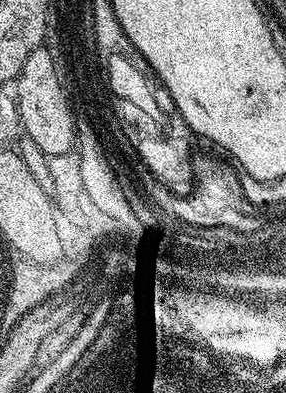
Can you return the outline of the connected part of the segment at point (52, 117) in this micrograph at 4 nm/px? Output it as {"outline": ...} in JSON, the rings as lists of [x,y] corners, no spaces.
{"outline":[[[31,53],[29,60],[24,60],[24,67],[20,67],[20,75],[16,78],[18,93],[16,100],[18,103],[18,118],[22,124],[22,133],[32,137],[33,142],[40,151],[48,158],[75,152],[76,134],[75,120],[76,113],[73,113],[72,103],[66,97],[66,92],[61,87],[62,80],[54,76],[54,67],[50,62],[50,57],[46,53]]]}

